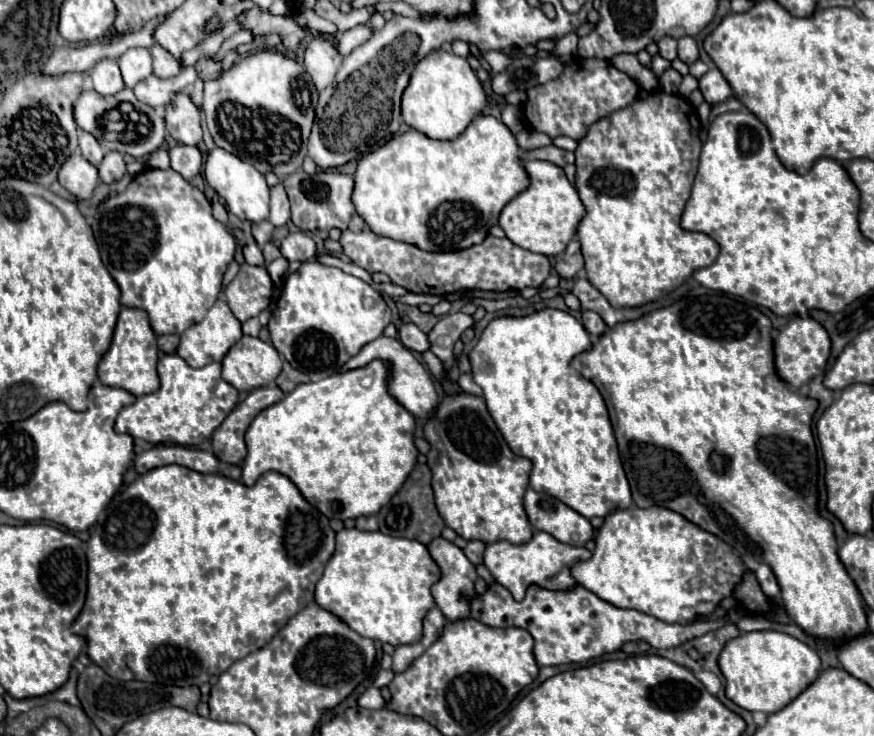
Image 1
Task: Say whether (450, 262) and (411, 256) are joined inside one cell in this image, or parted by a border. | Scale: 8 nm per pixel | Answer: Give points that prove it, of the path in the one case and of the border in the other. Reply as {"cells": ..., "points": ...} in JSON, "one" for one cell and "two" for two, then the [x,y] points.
{"cells":"one","points":[[430,259]]}

